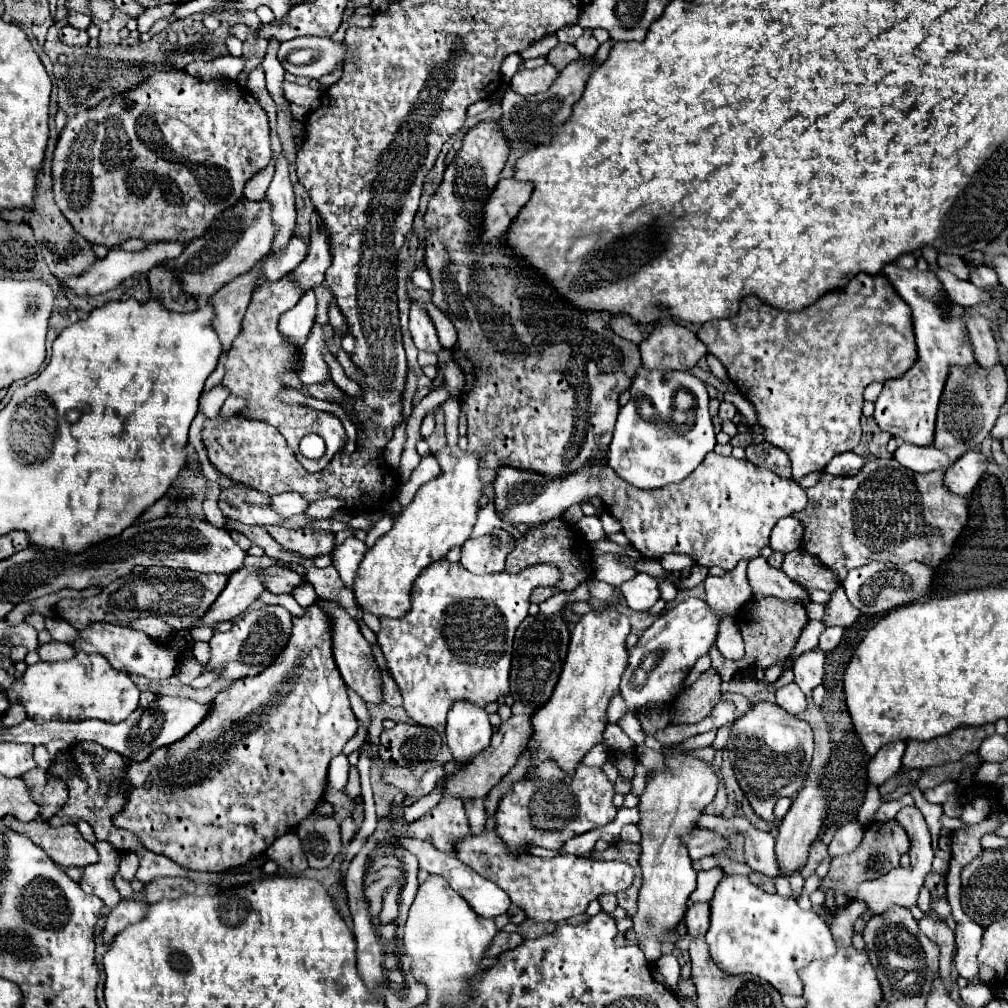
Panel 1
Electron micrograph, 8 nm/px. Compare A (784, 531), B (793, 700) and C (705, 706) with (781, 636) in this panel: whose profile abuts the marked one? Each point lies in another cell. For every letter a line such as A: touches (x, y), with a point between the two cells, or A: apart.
A: apart
B: apart
C: touches (717, 673)

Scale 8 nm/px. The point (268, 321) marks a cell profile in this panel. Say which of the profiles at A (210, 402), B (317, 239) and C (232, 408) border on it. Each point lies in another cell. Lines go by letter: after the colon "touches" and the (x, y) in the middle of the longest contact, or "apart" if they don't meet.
A: touches (225, 388)
B: touches (296, 283)
C: touches (243, 398)

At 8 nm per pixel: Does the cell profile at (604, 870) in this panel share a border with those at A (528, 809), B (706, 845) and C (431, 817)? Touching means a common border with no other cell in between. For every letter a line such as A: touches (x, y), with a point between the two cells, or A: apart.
A: touches (506, 845)
B: apart
C: touches (458, 840)

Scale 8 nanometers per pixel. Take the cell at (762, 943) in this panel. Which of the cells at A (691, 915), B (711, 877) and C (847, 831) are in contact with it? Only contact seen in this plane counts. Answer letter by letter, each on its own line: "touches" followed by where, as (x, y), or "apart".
A: touches (709, 919)
B: touches (715, 887)
C: apart

